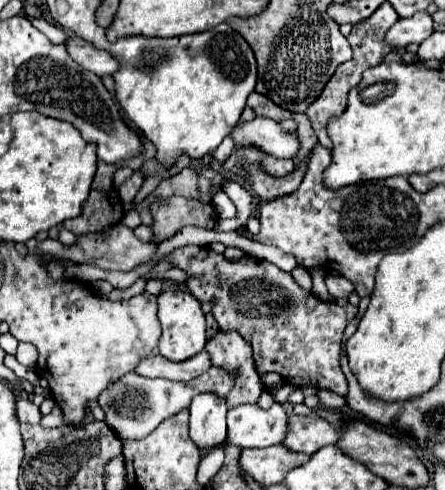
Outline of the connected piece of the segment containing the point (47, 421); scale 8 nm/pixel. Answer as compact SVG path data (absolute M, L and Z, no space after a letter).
M53 407L53 411L49 415L41 417L41 425L43 427L63 427L63 419L61 419L59 407Z

